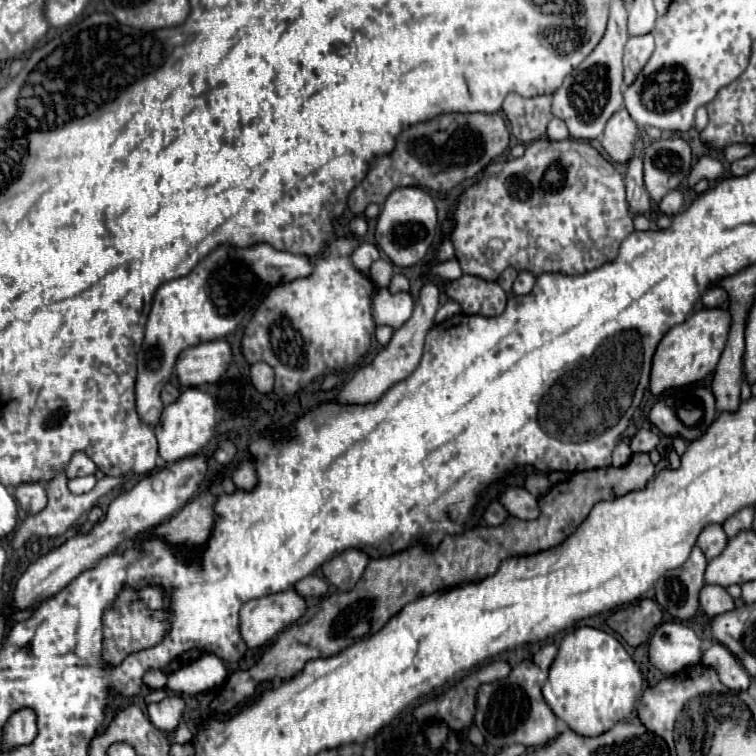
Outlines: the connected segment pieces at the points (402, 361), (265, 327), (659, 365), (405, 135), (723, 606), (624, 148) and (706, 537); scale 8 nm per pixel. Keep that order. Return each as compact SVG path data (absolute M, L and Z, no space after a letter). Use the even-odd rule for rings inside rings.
M427 282L423 286L419 302L417 302L411 318L399 330L395 330L391 342L377 354L377 358L371 364L357 370L357 374L341 390L339 400L359 400L359 404L363 404L363 400L379 400L379 396L383 396L383 392L387 392L387 388L391 388L391 384L397 384L399 380L407 378L417 368L417 364L421 360L425 336L431 330L435 312L439 308L439 292L441 290L435 282Z
M337 238L327 246L323 256L315 262L315 272L307 278L299 278L287 284L279 284L269 288L263 304L255 310L251 322L243 334L243 354L247 362L267 362L275 370L275 392L279 396L295 394L309 386L315 378L323 376L327 370L339 370L345 366L353 366L357 358L361 358L375 332L375 322L371 318L371 292L375 284L363 274L351 268L349 254L359 246L355 238Z
M703 308L699 312L693 312L689 320L685 320L683 324L671 328L659 342L657 352L653 356L651 382L649 382L651 394L659 396L669 388L697 384L703 378L707 378L715 370L717 360L725 348L729 324L731 324L731 316L727 310Z
M447 114L429 122L415 124L399 134L397 146L389 156L375 158L363 184L349 196L353 214L363 214L369 202L383 206L391 190L401 186L419 186L431 192L449 192L463 180L475 178L493 158L509 148L509 132L499 114Z
M711 584L703 586L703 592L699 594L699 602L701 602L703 612L709 618L715 618L715 616L721 616L721 614L735 610L733 598L721 586L711 586Z
M621 108L607 122L605 132L601 136L601 146L605 148L605 152L613 162L627 164L633 152L635 136L637 136L637 124L629 116L629 112Z
M711 524L711 526L707 526L707 528L699 534L699 540L697 540L697 544L699 544L699 548L703 550L703 554L707 556L707 560L717 558L717 556L725 550L727 542L729 542L729 538L727 538L727 534L725 534L725 530L723 530L721 524Z

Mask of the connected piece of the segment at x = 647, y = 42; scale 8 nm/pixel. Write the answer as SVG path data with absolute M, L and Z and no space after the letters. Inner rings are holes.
M631 36L627 40L625 46L625 58L623 58L623 66L625 66L625 84L631 86L635 82L635 78L639 76L639 72L645 68L647 60L653 54L653 36Z

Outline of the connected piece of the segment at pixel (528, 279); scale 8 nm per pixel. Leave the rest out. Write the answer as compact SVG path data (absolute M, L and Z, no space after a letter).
M519 272L517 280L513 284L513 292L515 294L527 294L527 292L531 292L533 284L535 284L535 276L531 272Z

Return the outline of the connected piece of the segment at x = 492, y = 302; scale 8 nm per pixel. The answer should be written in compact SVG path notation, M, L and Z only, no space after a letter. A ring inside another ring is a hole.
M463 274L457 280L445 282L445 294L459 302L465 314L497 316L507 304L507 294L497 282L487 282L471 274Z

